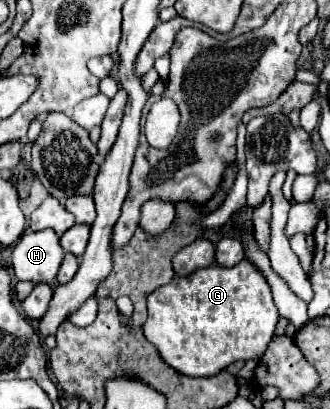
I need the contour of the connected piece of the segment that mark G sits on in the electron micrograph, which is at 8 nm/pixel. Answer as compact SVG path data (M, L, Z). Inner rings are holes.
M243 260L231 268L223 268L219 264L213 264L209 268L195 270L189 276L175 276L169 284L157 288L147 298L149 306L149 318L143 324L145 338L157 346L159 356L167 366L177 370L185 376L215 376L217 372L225 370L229 364L237 360L261 360L267 344L273 338L275 324L279 320L277 308L273 304L271 288L267 280L261 276L261 272L249 262Z

